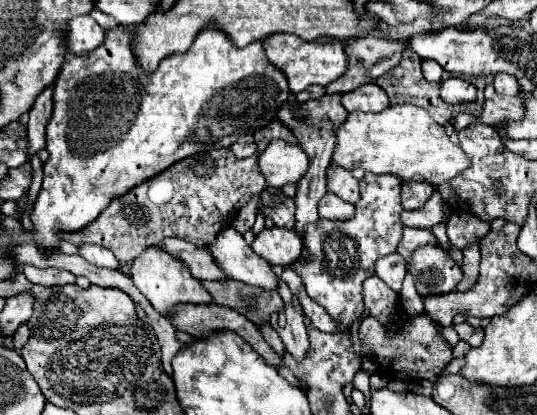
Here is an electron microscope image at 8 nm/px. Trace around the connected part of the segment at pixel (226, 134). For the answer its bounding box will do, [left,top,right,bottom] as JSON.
[31,25,291,249]

